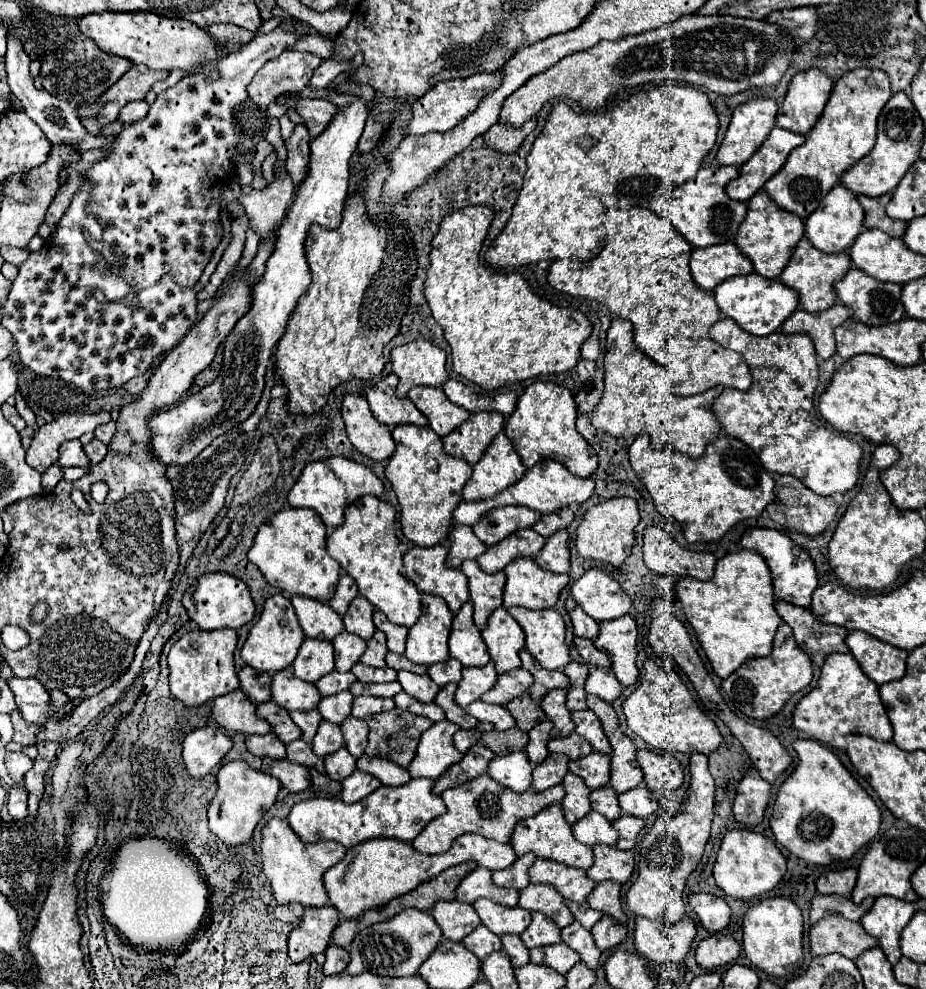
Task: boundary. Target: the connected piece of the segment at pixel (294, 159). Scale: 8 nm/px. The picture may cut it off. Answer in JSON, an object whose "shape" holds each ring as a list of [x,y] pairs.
{"shape":[[[296,124],[294,134],[284,142],[288,150],[286,170],[294,182],[300,182],[300,178],[304,176],[304,166],[308,166],[308,142],[310,134],[304,124]]]}

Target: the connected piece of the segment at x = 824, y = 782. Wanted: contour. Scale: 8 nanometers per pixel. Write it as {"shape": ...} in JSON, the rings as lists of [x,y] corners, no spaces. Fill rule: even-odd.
{"shape":[[[796,740],[794,750],[800,762],[778,790],[770,818],[774,838],[788,848],[788,852],[810,864],[832,866],[846,862],[878,834],[880,810],[824,744],[816,740]]]}

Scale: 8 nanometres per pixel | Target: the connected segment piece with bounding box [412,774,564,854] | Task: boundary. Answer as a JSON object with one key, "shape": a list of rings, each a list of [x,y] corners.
{"shape":[[[482,774],[462,786],[454,786],[454,788],[448,788],[442,792],[442,800],[448,808],[446,814],[432,820],[418,834],[418,838],[412,842],[412,846],[422,854],[442,854],[452,846],[454,838],[466,834],[466,832],[474,832],[484,838],[492,838],[502,844],[508,844],[518,820],[538,814],[540,810],[544,810],[550,804],[560,804],[562,798],[564,798],[564,788],[560,784],[552,786],[544,792],[526,790],[526,792],[518,794],[518,792],[512,792],[510,788],[504,788],[496,780],[492,780],[488,774]]]}

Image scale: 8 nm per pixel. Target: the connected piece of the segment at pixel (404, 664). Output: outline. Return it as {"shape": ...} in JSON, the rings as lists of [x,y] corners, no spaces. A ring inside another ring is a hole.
{"shape":[[[392,652],[386,654],[386,666],[392,668],[392,670],[408,670],[408,672],[414,672],[414,674],[426,674],[426,670],[428,670],[426,666],[414,664],[406,656],[398,656],[398,654],[392,654]]]}

